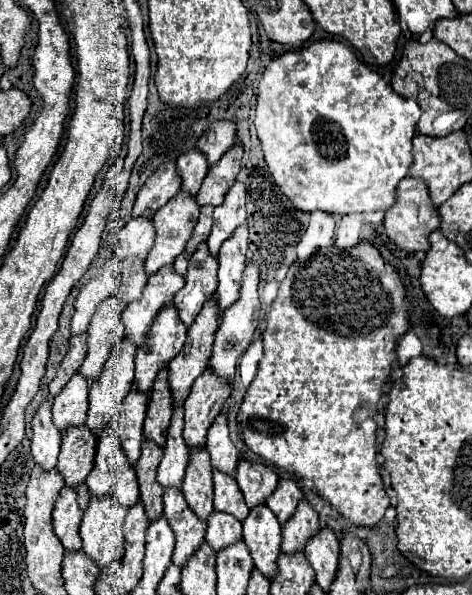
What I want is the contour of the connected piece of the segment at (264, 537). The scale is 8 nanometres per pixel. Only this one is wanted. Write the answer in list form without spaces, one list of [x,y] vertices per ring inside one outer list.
[[[263,504],[251,508],[249,516],[241,520],[243,542],[251,550],[253,564],[267,578],[277,572],[277,556],[281,552],[281,524],[275,514]]]

